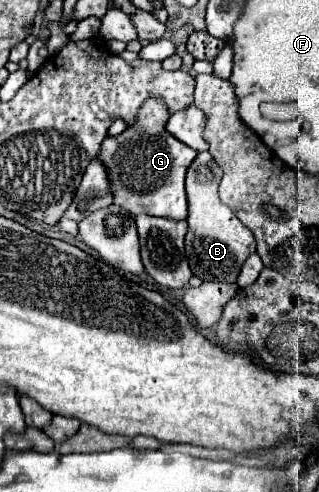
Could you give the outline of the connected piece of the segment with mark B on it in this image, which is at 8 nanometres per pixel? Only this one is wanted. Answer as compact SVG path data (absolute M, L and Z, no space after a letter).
M209 152L197 154L193 164L187 170L185 190L189 202L189 232L185 236L185 252L189 258L189 266L195 276L201 280L215 280L215 282L235 282L243 262L249 254L255 252L257 242L253 232L243 226L243 222L233 214L229 206L219 200L217 186L221 182L221 168L213 160Z

